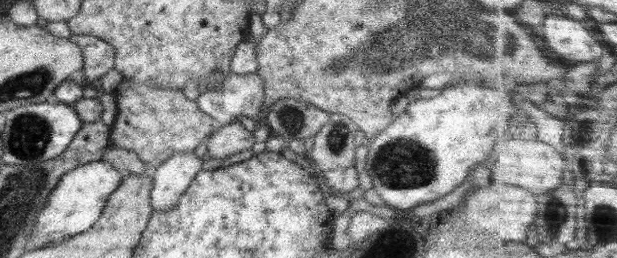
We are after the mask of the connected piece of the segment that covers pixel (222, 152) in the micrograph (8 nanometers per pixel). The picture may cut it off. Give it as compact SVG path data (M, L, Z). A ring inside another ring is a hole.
M241 122L223 125L209 136L207 153L211 158L227 158L251 149L255 141L253 133L247 131Z

